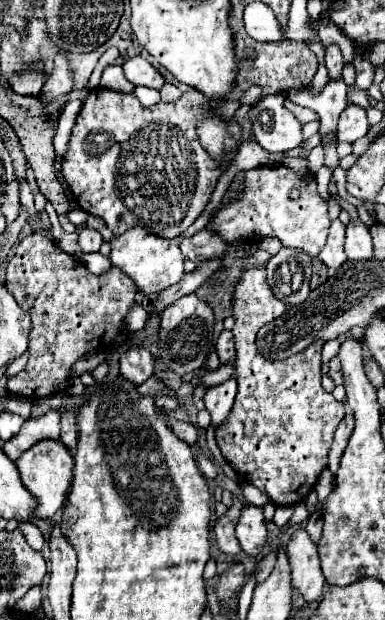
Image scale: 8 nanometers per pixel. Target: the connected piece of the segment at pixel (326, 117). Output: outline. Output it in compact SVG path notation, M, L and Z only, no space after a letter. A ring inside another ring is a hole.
M332 79L328 85L322 89L322 93L312 95L308 88L288 91L287 99L298 105L310 107L320 115L320 135L322 141L326 143L330 133L336 131L336 123L340 113L346 109L348 99L346 99L346 83L342 79Z

